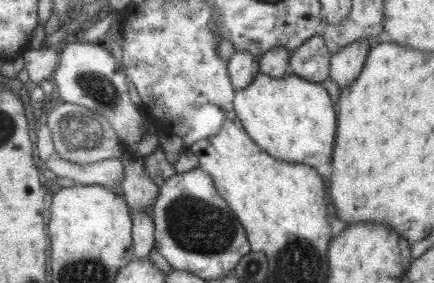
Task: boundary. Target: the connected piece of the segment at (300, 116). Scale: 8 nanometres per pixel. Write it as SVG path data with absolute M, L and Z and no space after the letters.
M259 72L247 87L234 91L232 109L247 136L265 154L279 161L302 163L316 169L329 167L336 113L327 91L319 83L305 81L293 74L269 77Z

